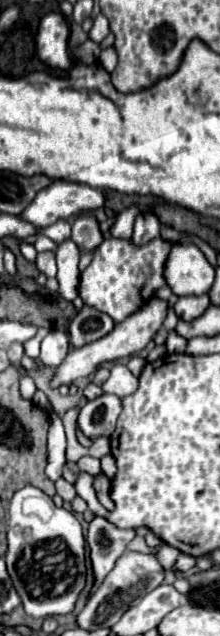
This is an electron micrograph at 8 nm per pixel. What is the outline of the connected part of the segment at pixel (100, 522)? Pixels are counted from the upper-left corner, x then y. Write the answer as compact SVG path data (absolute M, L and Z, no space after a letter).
M93 516L87 530L87 544L89 544L89 558L93 566L93 578L95 584L91 588L91 594L103 584L105 576L113 570L115 562L121 554L125 554L127 544L135 538L135 530L119 530L103 516Z

